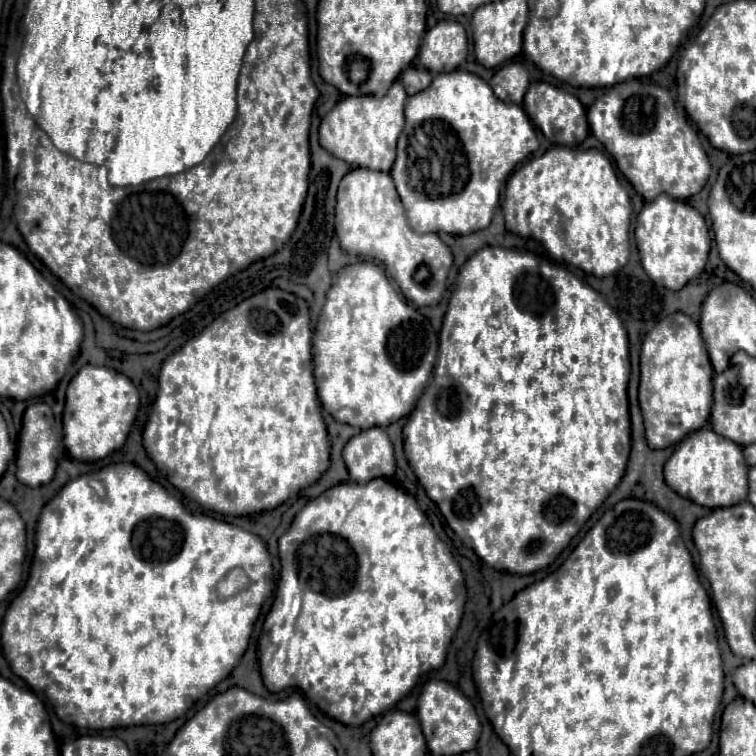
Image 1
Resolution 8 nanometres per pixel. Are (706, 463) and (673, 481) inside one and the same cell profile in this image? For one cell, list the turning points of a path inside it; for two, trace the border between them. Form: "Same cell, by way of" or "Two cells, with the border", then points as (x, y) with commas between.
Same cell, by way of (705, 462)

